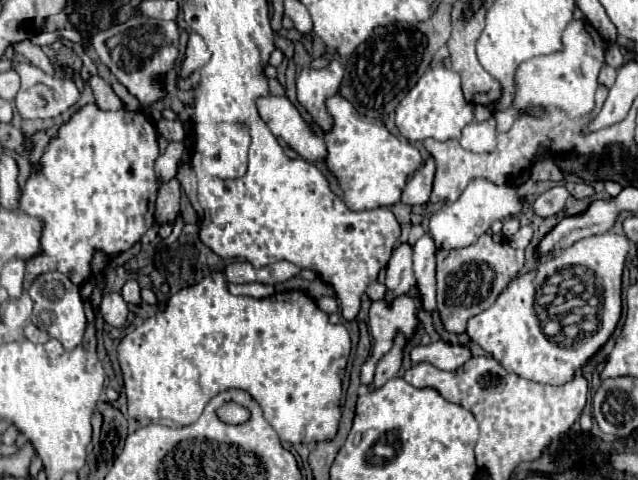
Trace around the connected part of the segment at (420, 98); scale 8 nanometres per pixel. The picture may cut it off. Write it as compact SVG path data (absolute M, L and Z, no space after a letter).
M447 67L429 69L395 109L395 125L399 133L411 143L429 137L437 141L459 139L467 123L473 123L473 105L469 105L461 93L459 73Z

